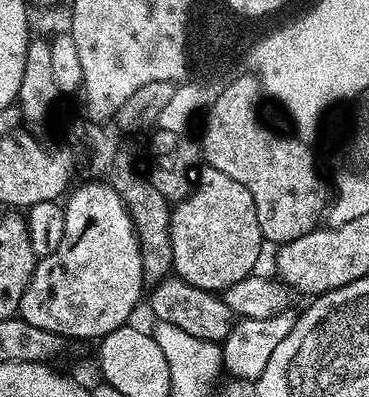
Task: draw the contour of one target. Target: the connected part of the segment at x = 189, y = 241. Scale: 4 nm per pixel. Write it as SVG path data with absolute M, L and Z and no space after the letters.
M205 166L196 181L196 187L181 203L172 207L172 270L179 278L198 289L206 289L213 293L222 293L230 285L242 281L257 270L256 262L260 259L260 246L265 246L264 234L258 225L258 213L254 197L250 197L250 189L234 177L226 173L218 173L218 169Z

